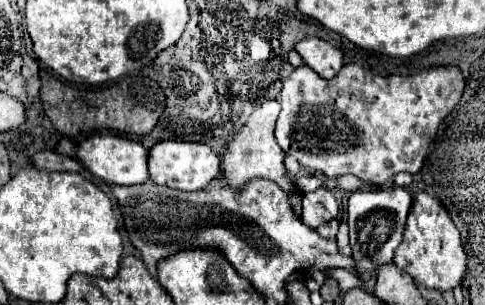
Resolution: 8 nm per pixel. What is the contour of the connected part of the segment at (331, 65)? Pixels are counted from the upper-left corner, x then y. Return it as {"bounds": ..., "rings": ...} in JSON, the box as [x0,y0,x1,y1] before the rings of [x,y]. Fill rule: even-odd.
{"bounds":[294,38,342,78],"rings":[[[304,38],[294,46],[296,52],[304,58],[304,64],[318,72],[322,78],[334,78],[342,68],[342,52],[320,38]]]}

